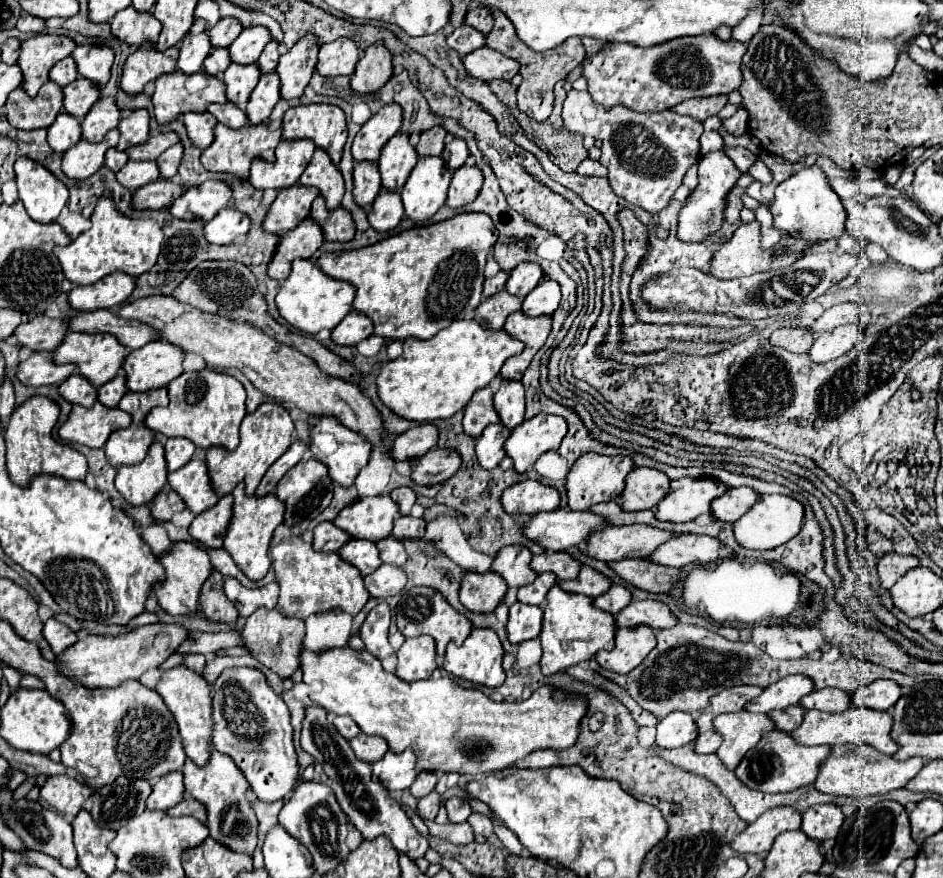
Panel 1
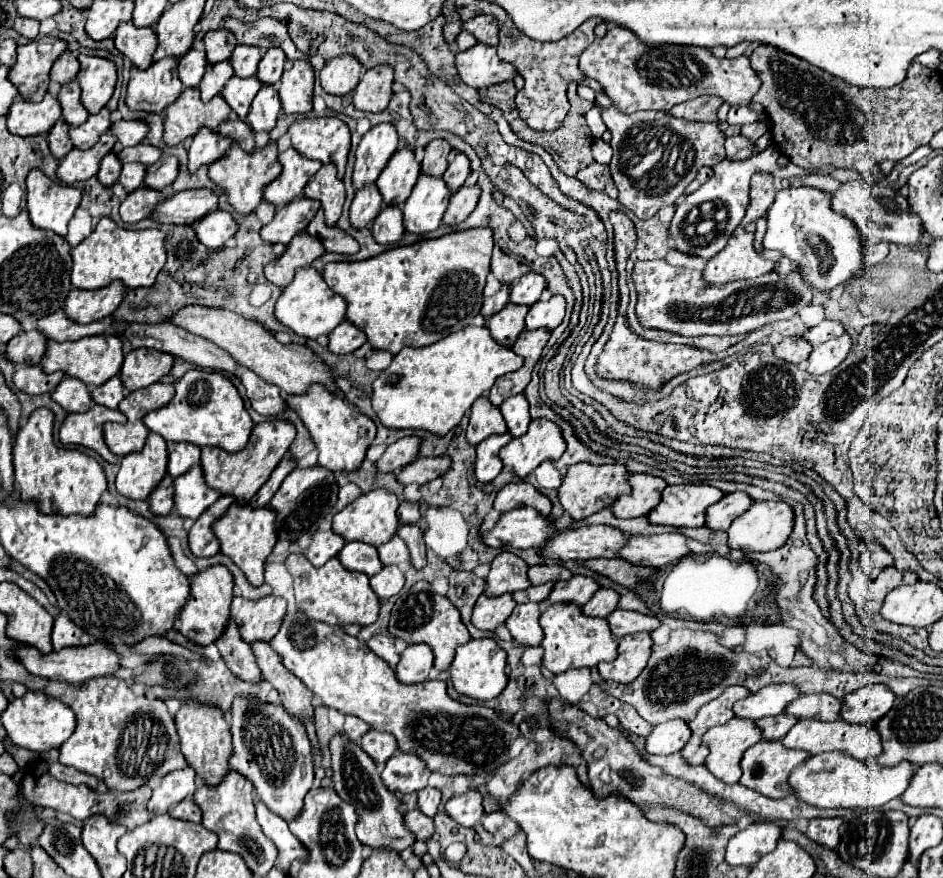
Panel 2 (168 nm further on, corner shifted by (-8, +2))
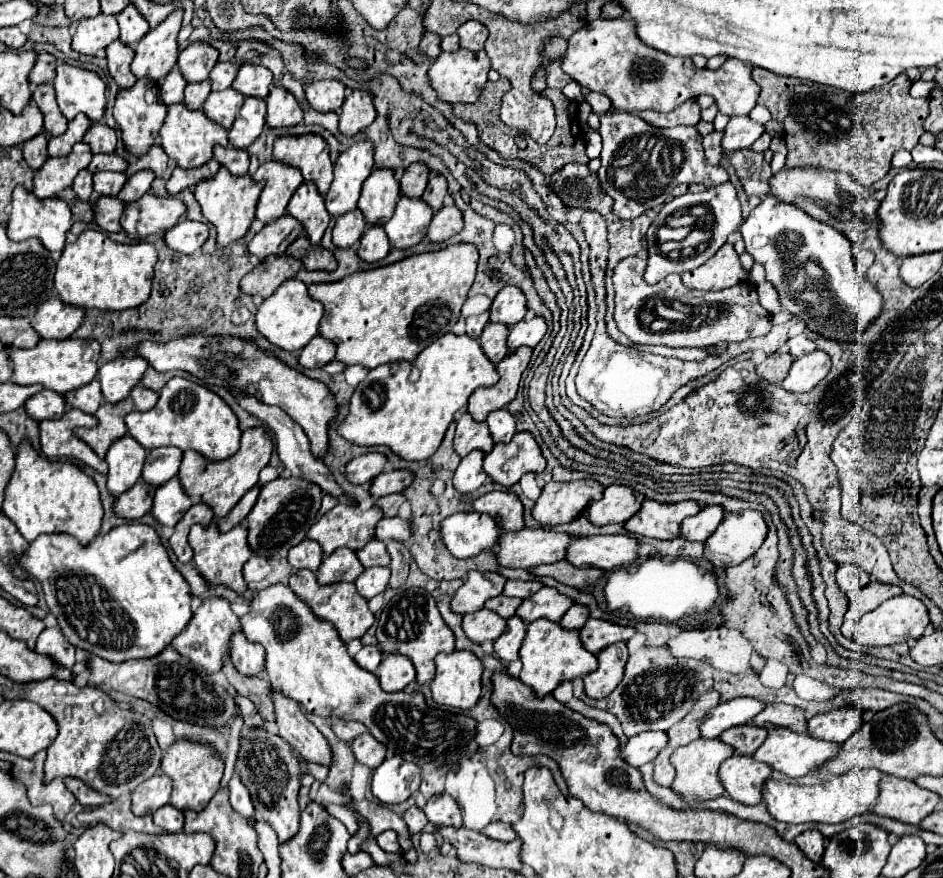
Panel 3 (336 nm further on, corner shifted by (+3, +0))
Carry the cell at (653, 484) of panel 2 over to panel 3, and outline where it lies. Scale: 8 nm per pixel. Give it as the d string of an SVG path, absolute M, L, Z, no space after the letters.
M610 485L604 489L600 501L592 501L584 515L592 525L608 525L608 523L624 523L628 521L642 505L644 497L630 487Z

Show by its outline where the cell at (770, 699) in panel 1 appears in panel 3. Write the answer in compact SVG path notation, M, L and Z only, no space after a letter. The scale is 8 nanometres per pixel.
M738 697L732 701L724 701L716 705L712 711L708 711L708 715L702 719L700 737L714 739L730 727L746 725L762 709L764 709L764 703L754 697Z

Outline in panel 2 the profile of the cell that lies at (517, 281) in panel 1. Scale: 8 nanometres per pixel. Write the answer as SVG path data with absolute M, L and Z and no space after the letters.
M527 273L517 283L513 283L509 301L517 303L517 305L533 305L535 301L539 301L545 285L547 283L541 273Z

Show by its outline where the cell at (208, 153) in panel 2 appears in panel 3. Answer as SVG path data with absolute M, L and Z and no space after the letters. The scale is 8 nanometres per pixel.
M214 159L208 161L206 165L198 167L198 169L180 169L180 167L176 167L170 181L168 181L168 185L166 185L166 191L168 191L168 195L176 195L184 189L194 187L196 183L200 183L204 179L212 179L212 175L216 175L218 169L220 169L220 165Z

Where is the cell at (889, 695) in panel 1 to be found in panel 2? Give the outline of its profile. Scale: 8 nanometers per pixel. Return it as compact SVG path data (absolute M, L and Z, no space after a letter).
M883 683L867 685L845 697L841 719L849 723L871 725L879 721L893 707L893 701L895 701L895 693L887 685Z

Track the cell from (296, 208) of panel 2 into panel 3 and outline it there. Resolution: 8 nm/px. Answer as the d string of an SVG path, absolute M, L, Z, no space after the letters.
M284 215L264 225L264 229L254 235L254 239L248 243L248 253L260 257L260 261L264 261L268 255L284 255L302 229L304 227L294 217Z

